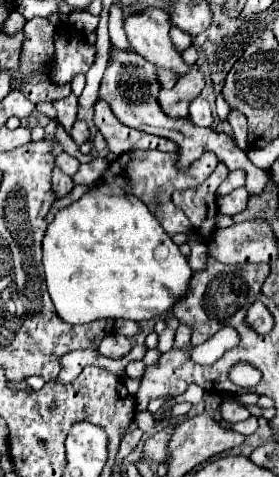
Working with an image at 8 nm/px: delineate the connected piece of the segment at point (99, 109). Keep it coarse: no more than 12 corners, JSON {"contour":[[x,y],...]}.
{"contour":[[106,101],[94,107],[94,125],[116,155],[132,149],[174,151],[164,137],[130,129]]}

